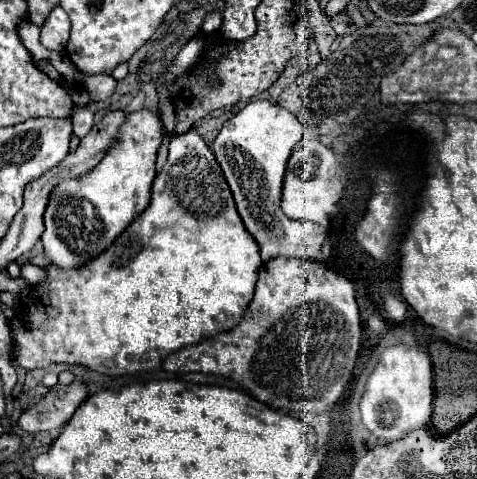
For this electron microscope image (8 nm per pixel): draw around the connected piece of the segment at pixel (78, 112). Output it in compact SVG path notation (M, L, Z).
M74 108L70 112L70 122L72 122L72 130L78 138L84 138L84 134L88 134L88 130L94 124L94 114L86 108Z

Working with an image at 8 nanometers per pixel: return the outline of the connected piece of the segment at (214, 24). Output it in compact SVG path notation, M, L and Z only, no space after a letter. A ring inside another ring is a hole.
M213 11L212 13L206 15L202 26L202 31L204 33L211 33L218 30L222 24L222 21L223 19L220 11Z

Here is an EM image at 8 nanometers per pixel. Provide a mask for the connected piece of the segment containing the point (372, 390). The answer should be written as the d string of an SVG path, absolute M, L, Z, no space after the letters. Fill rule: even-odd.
M406 344L388 346L366 382L366 390L360 400L362 422L382 442L394 442L418 428L424 428L430 422L432 400L434 390L430 356Z

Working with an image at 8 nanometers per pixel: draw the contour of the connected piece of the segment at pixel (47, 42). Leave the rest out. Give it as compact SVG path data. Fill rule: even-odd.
M56 6L42 24L40 42L48 50L64 50L64 42L68 42L68 34L70 34L70 18L60 6Z

